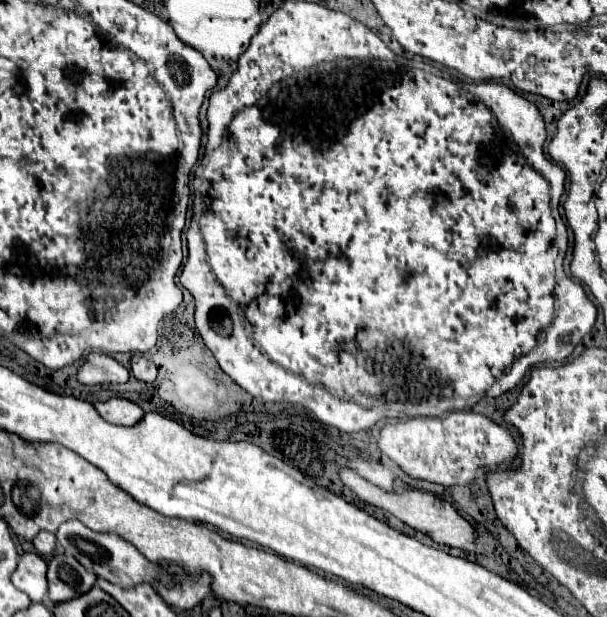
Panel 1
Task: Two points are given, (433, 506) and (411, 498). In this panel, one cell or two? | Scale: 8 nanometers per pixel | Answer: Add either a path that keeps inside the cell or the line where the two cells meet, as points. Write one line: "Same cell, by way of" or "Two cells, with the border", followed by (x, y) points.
Same cell, by way of (422, 505)

